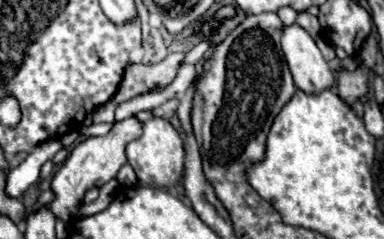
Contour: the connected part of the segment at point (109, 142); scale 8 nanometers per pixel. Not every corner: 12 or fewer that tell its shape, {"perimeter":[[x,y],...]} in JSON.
{"perimeter":[[134,117],[108,135],[86,137],[52,177],[48,209],[76,217],[84,193],[116,177]]}

